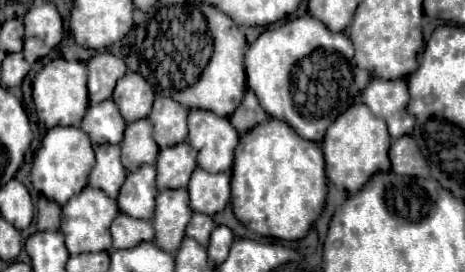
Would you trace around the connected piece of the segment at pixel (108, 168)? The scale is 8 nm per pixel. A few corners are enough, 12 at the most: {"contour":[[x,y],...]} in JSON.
{"contour":[[97,145],[89,187],[117,197],[127,177],[119,145]]}

